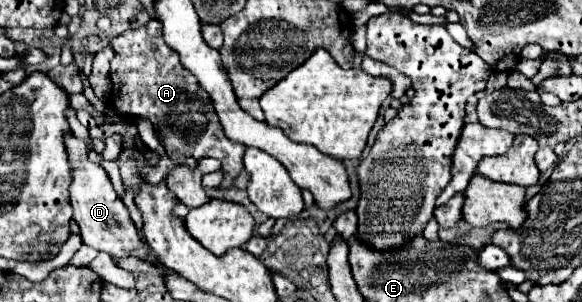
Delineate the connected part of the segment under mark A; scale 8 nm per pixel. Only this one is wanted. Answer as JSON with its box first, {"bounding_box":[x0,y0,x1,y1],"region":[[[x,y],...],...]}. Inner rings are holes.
{"bounding_box":[109,20,245,188],"region":[[[149,20],[137,30],[127,30],[113,38],[111,46],[115,50],[111,60],[113,90],[109,96],[113,108],[127,118],[149,118],[159,130],[157,136],[173,162],[183,162],[187,156],[217,158],[225,172],[221,188],[229,188],[235,176],[243,170],[245,146],[231,142],[223,134],[209,96],[197,86],[197,80],[181,66],[177,54],[173,54],[161,38],[161,22]]]}

